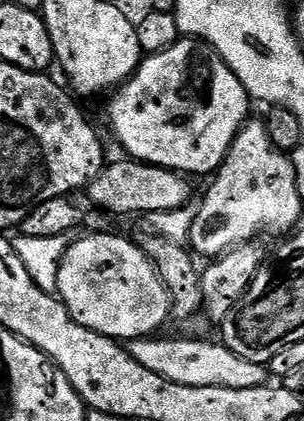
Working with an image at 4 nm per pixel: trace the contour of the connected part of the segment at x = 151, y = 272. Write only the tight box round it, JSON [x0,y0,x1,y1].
[58,234,171,340]

